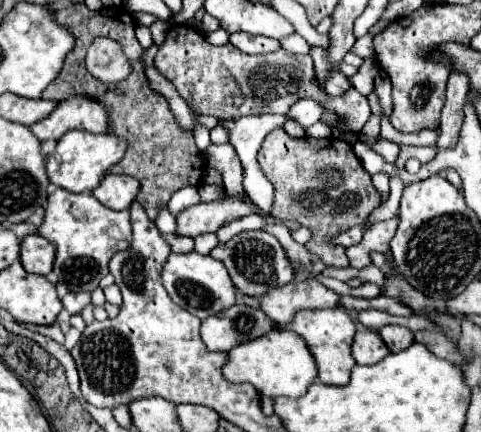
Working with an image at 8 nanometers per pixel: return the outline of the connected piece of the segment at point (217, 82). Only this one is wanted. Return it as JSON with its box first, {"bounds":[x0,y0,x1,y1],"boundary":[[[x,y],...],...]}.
{"bounds":[153,26,371,130],"boundary":[[[171,26],[165,42],[155,54],[153,64],[167,80],[175,84],[177,92],[199,114],[211,114],[221,120],[237,120],[249,114],[287,114],[289,106],[301,98],[313,98],[325,108],[335,110],[349,130],[363,128],[371,116],[367,98],[355,88],[349,88],[337,98],[325,94],[317,84],[311,56],[295,56],[285,50],[249,56],[229,44],[211,46],[203,34],[195,32],[191,26]]]}

